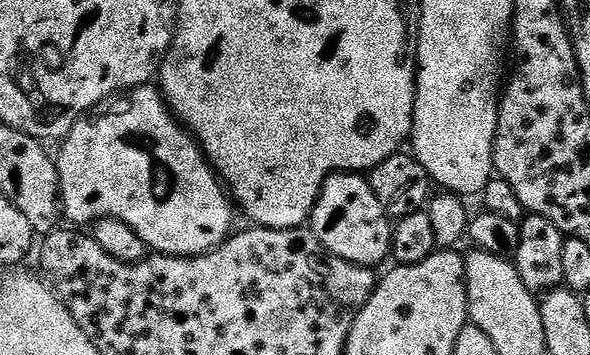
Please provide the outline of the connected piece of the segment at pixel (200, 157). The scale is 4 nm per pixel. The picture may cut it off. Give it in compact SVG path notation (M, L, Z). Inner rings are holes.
M156 86L135 87L103 100L77 120L60 147L55 162L61 178L61 210L64 218L73 222L70 224L92 225L99 219L118 219L139 233L150 252L180 256L206 255L234 230L235 204L228 190L196 138L169 110L165 96Z

